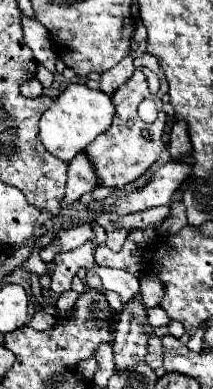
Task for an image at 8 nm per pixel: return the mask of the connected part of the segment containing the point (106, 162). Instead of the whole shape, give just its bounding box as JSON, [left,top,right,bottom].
[86,52,168,188]

